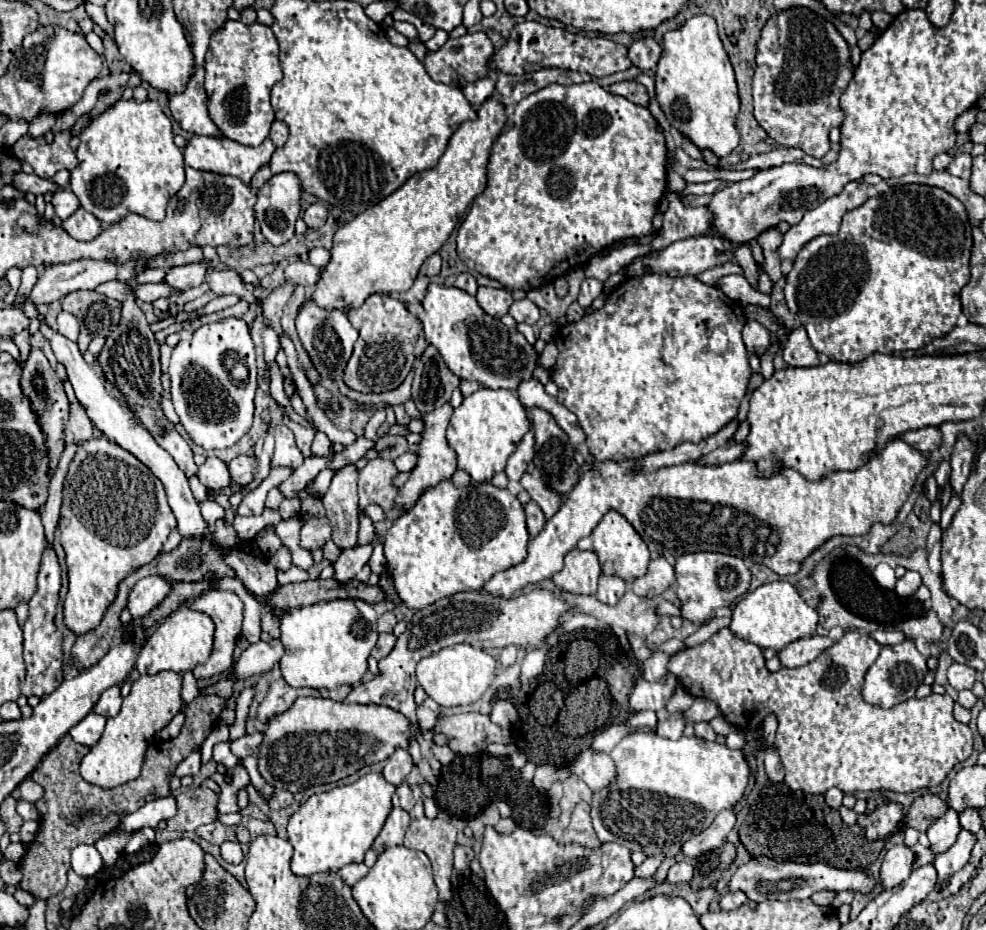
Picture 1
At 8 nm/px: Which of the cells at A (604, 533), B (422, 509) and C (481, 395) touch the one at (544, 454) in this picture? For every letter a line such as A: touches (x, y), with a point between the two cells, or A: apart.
A: apart
B: apart
C: touches (530, 420)

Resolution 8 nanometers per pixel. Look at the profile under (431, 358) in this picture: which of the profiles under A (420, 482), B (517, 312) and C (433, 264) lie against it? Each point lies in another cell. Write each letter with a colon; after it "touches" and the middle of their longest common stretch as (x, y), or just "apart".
A: touches (435, 407)
B: apart
C: apart

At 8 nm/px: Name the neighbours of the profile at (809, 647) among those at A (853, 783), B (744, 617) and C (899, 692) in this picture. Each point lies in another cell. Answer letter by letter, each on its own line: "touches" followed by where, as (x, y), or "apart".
A: touches (810, 660)
B: touches (796, 640)
C: apart

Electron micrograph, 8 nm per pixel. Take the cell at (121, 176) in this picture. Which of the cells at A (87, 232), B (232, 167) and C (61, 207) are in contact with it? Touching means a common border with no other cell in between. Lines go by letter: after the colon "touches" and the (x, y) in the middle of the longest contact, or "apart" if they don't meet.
A: touches (93, 214)
B: touches (183, 158)
C: touches (75, 196)

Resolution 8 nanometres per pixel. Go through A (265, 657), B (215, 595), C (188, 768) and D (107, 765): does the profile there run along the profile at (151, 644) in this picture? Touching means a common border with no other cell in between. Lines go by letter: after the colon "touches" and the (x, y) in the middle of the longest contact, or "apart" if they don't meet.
A: apart
B: touches (213, 624)
C: apart
D: touches (158, 672)

